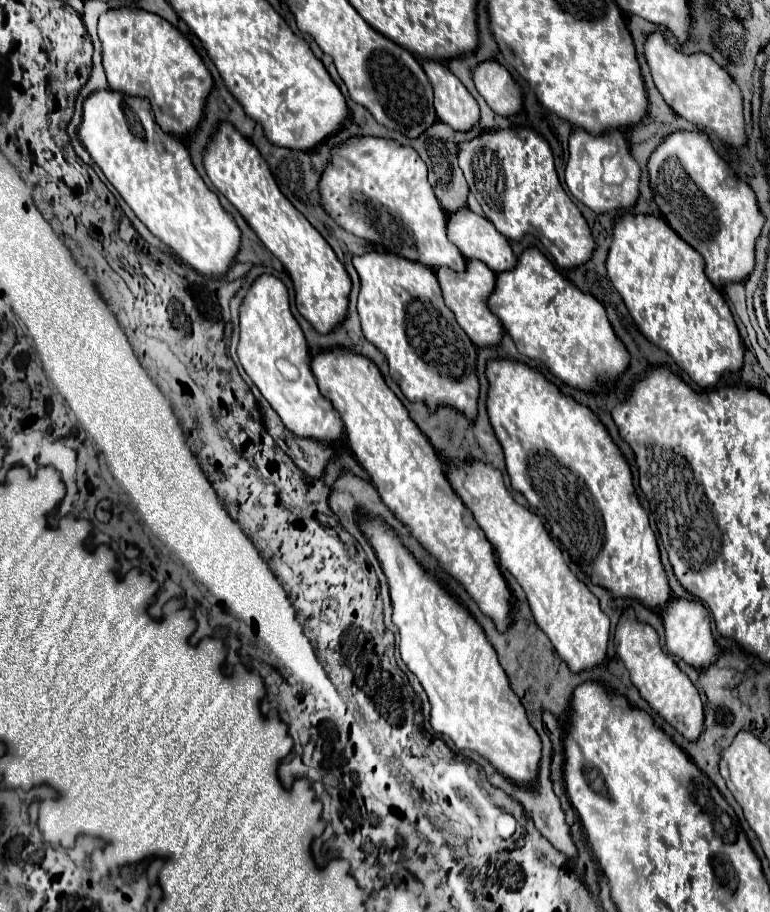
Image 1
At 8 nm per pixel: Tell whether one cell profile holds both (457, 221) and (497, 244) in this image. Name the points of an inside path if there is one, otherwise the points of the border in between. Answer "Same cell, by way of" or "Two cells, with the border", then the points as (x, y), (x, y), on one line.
Same cell, by way of (475, 237)

